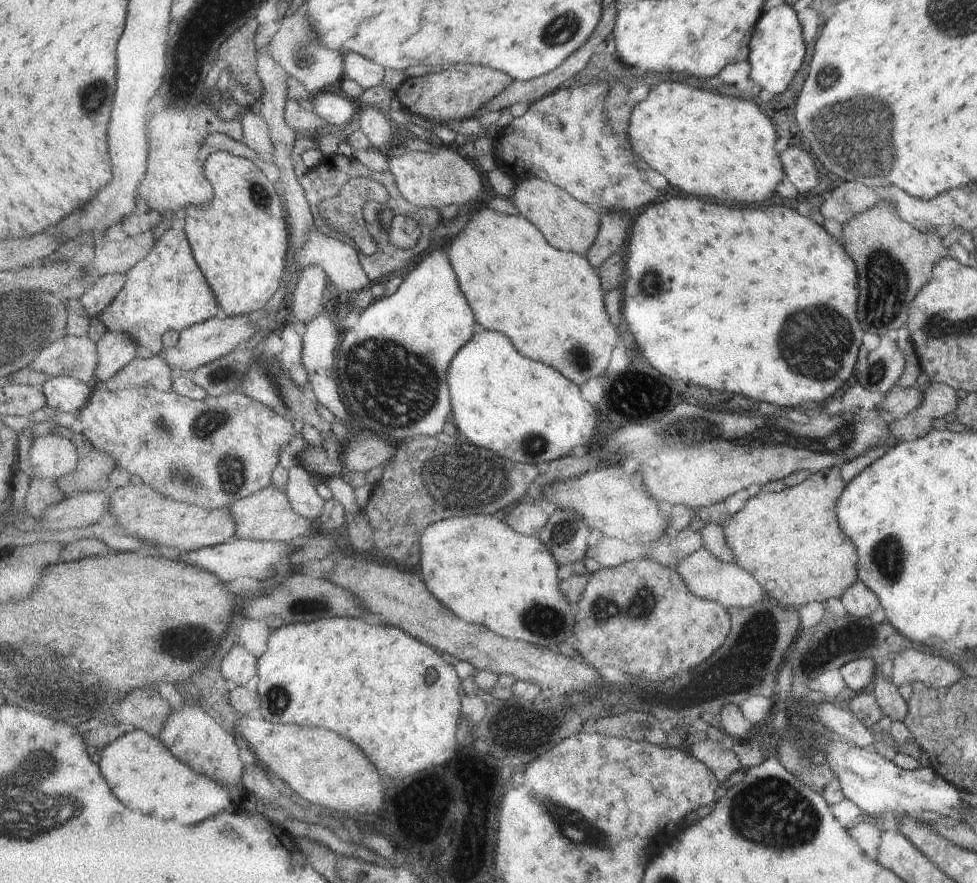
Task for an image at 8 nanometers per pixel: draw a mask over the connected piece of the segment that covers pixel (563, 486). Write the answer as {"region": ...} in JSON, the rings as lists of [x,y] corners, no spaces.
{"region":[[[611,463],[576,477],[556,480],[535,499],[544,499],[561,510],[570,510],[574,516],[581,516],[587,521],[591,529],[600,530],[606,537],[621,539],[632,545],[647,546],[662,540],[663,534],[672,535],[668,522],[672,508],[665,504],[664,511],[643,486],[635,488],[631,480],[621,478],[617,464]]]}

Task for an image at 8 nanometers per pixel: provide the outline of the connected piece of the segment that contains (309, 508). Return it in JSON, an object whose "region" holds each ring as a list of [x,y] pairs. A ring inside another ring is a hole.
{"region":[[[297,464],[289,472],[289,484],[285,491],[294,511],[316,523],[320,514],[323,514],[326,500],[320,497],[303,465]]]}

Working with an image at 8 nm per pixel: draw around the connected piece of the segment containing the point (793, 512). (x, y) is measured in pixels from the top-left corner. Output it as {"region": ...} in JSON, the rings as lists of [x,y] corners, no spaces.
{"region":[[[833,465],[811,473],[801,484],[786,487],[778,493],[762,492],[748,498],[721,526],[727,546],[734,553],[733,563],[751,573],[764,594],[773,598],[780,607],[795,609],[811,601],[824,603],[830,598],[841,599],[842,594],[858,580],[855,547],[839,528],[834,513],[836,498],[844,485],[839,465]]]}

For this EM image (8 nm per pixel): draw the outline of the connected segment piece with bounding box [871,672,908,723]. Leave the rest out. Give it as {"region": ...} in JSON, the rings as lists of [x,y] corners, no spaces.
{"region":[[[879,672],[873,677],[873,682],[875,682],[875,686],[873,686],[871,694],[882,714],[892,721],[901,723],[908,708],[906,702],[897,693],[897,687]]]}

